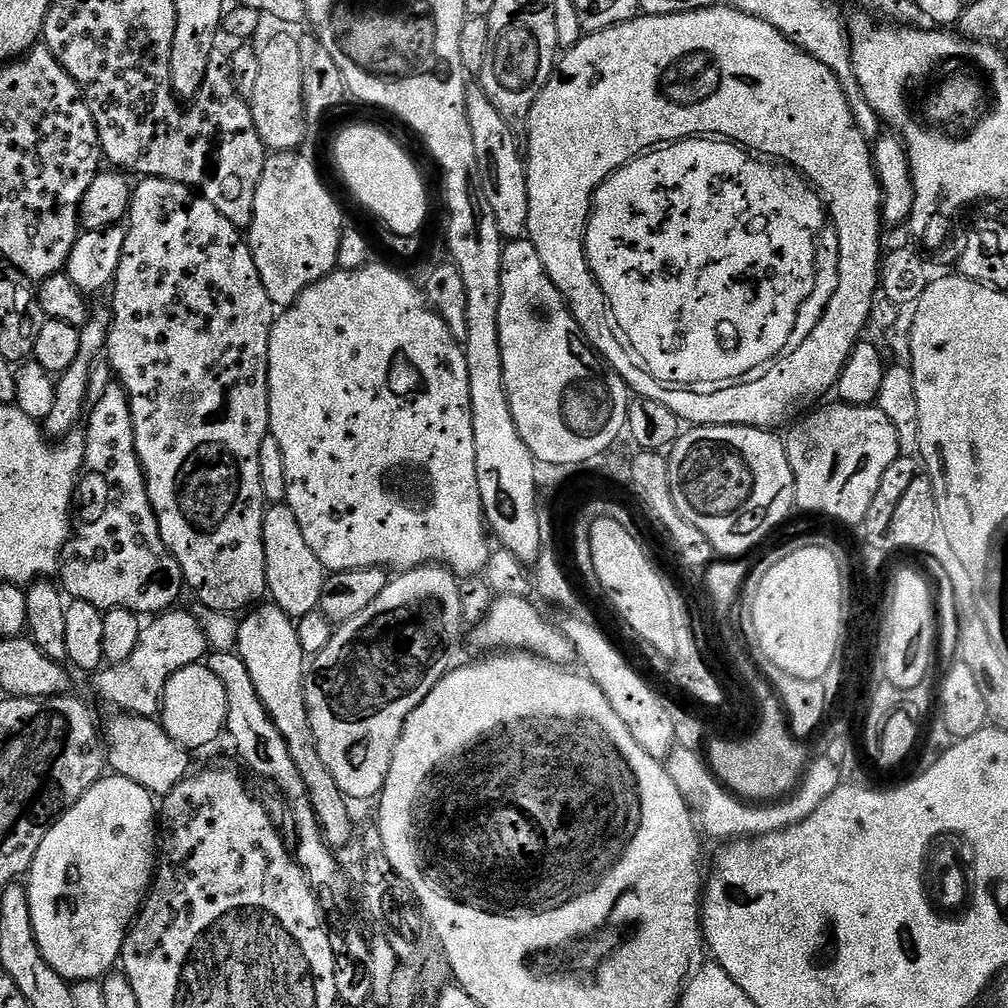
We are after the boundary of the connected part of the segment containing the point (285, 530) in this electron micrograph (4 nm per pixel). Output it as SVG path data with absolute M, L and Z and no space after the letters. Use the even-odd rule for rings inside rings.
M287 503L273 504L265 511L262 538L266 550L267 595L271 603L291 618L317 611L324 589L326 569L322 562L318 562L318 558L314 558L314 550L310 550L306 538L302 538L302 526L298 526L298 518L294 518L294 510L290 510Z

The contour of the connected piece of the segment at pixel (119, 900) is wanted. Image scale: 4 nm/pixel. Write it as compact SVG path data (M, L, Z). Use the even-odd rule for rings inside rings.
M115 774L105 775L97 780L95 786L86 790L86 794L77 800L73 808L68 809L45 831L42 842L38 846L38 854L32 863L32 869L26 877L28 901L30 902L30 918L34 926L34 934L38 946L42 950L42 958L50 967L69 982L78 980L100 980L117 967L120 951L128 937L128 930L132 927L133 920L140 915L141 907L152 887L154 869L158 863L158 804L151 792L146 791L138 782L130 782L124 776Z

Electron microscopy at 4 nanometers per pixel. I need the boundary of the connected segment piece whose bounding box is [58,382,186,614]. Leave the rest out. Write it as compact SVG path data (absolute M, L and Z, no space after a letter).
M118 382L109 384L107 390L102 394L102 398L98 398L91 405L90 411L86 416L86 424L87 420L88 429L86 429L85 432L82 432L84 467L82 469L82 475L78 481L78 519L75 521L74 531L69 542L60 555L60 566L58 569L59 583L62 585L63 591L67 593L72 600L90 602L90 606L94 606L101 610L107 610L109 608L125 608L126 610L130 610L137 614L145 614L144 612L152 612L148 614L163 614L175 605L172 603L179 598L180 591L185 591L186 585L184 582L184 575L178 566L178 562L170 554L166 542L162 542L162 534L158 530L158 518L150 506L148 483L144 477L144 471L142 470L140 459L136 453L136 447L134 446L134 422L132 421L130 402L128 401L128 395L126 394L124 387Z

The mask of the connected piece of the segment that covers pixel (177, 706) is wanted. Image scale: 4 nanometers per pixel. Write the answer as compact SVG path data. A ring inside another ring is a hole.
M207 663L191 664L175 672L166 682L164 699L158 713L166 734L181 748L195 750L212 744L225 735L227 722L226 689Z

